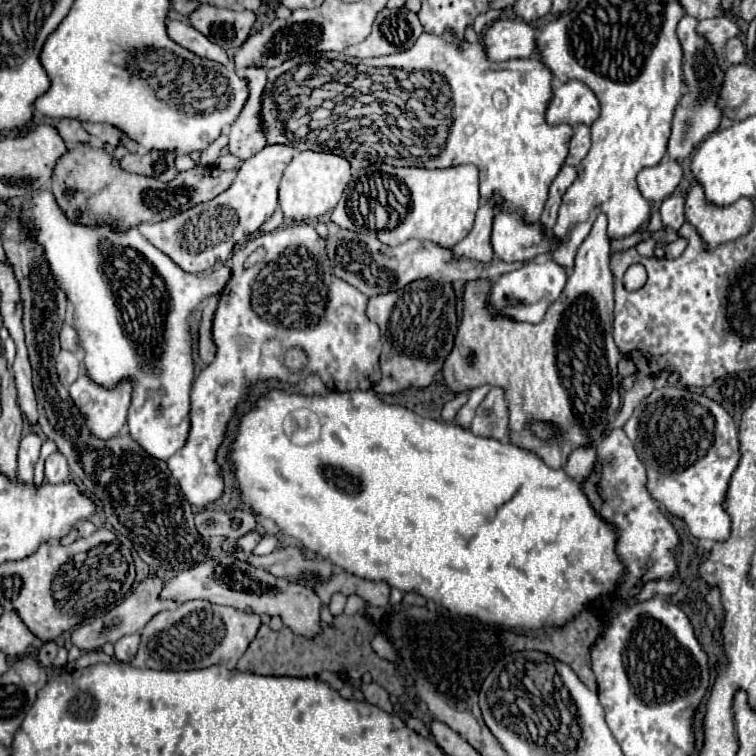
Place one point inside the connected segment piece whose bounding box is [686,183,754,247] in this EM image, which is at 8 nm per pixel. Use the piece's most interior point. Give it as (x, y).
(716, 225)

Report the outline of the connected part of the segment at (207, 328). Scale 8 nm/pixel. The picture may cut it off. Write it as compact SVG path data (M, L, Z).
M210 297L210 301L202 311L202 321L198 329L198 353L204 363L210 363L216 353L216 347L212 343L212 315L214 315L216 303L218 303L218 297Z

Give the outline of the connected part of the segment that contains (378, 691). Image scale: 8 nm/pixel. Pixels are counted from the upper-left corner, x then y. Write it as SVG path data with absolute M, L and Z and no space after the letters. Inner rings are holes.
M362 683L360 689L362 693L364 693L364 697L366 697L368 703L378 705L380 709L384 709L384 711L388 711L388 713L392 711L392 703L390 703L390 699L388 699L388 693L386 693L378 683Z

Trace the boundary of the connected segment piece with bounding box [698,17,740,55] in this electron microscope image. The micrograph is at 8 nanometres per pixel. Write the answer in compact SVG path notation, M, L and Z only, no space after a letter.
M720 17L720 19L704 19L704 21L698 23L698 31L708 37L708 41L712 43L716 55L722 53L722 49L724 49L724 45L726 45L728 39L740 35L738 25L736 23L726 23L726 17Z

